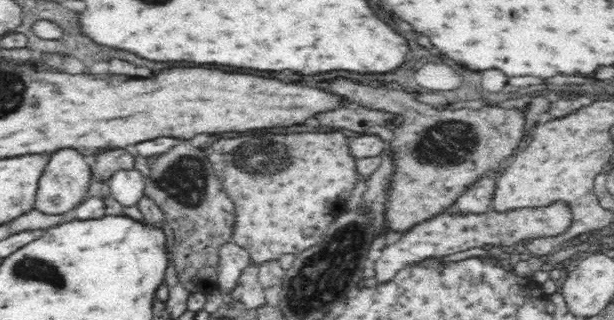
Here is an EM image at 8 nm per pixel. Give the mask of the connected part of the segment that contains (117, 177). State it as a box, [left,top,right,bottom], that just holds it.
[105,170,146,206]

